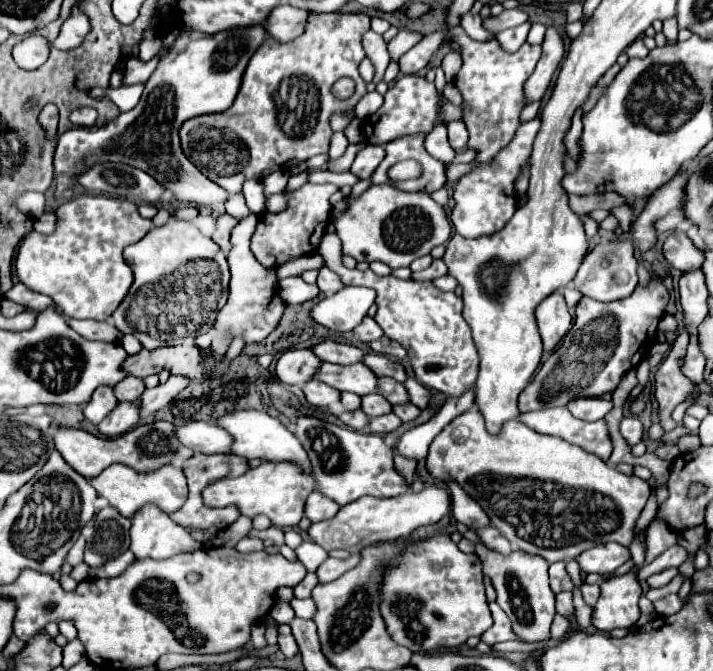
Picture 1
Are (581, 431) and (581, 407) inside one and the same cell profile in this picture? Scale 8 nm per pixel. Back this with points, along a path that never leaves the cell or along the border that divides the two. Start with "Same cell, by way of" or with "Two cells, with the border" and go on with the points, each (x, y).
Two cells, with the border (567, 407), (568, 410), (572, 413), (572, 416), (575, 416), (578, 420), (584, 422), (597, 422), (598, 420), (604, 419)

